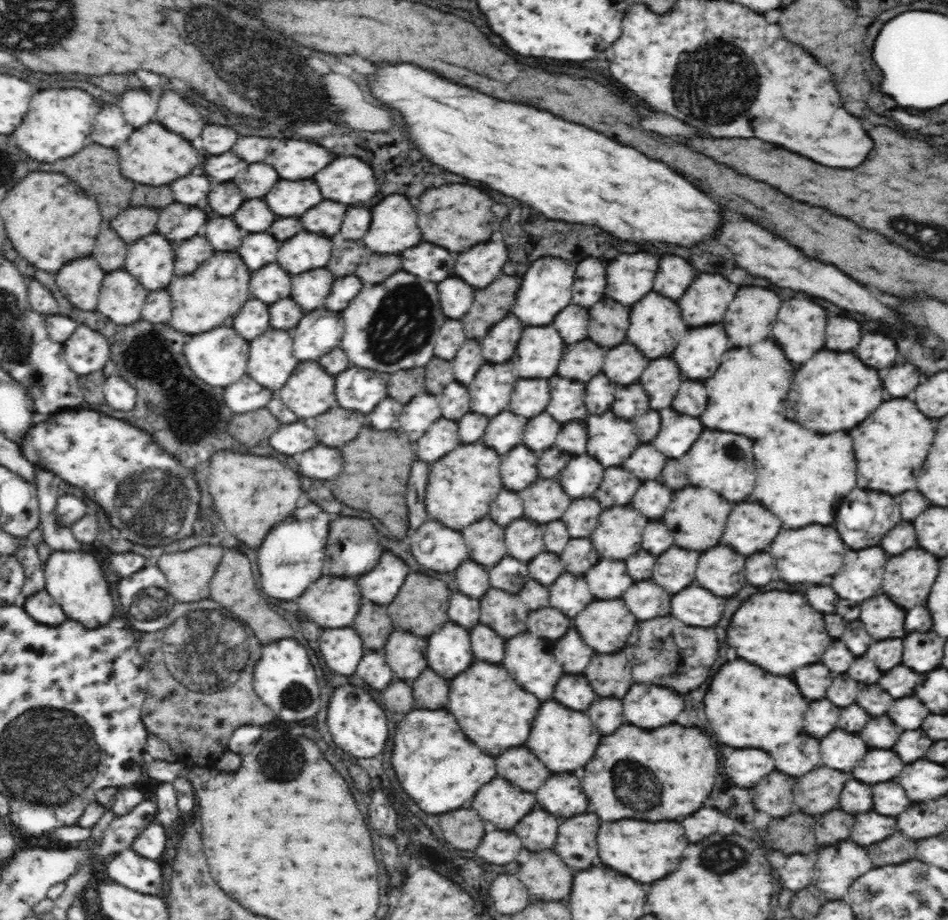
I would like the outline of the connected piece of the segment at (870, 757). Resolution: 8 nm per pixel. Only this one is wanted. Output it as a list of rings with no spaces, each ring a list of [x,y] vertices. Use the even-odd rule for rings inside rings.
[[[870,750],[858,766],[852,770],[852,776],[866,784],[886,782],[896,778],[904,768],[904,762],[892,750]]]

